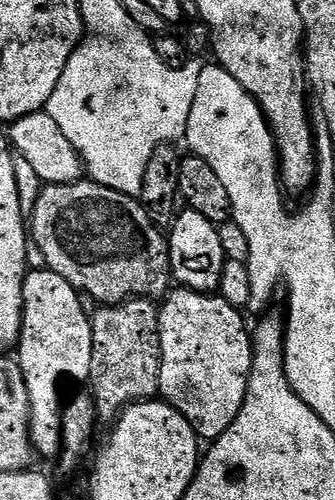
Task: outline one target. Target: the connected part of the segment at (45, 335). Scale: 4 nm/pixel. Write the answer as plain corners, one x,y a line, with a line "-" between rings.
44,266
26,273
17,361
28,390
29,437
38,457
56,459
60,455
61,382
69,380
83,384
90,376
93,323
81,300
80,293
65,278

